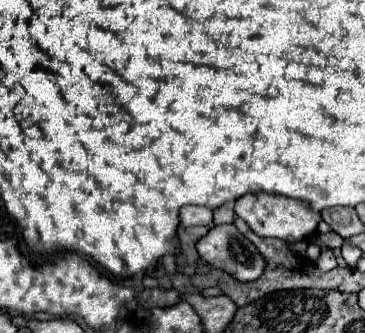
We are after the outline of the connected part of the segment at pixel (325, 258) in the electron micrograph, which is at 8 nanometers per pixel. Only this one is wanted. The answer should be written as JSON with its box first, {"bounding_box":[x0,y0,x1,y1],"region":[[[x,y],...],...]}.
{"bounding_box":[314,248,338,270],"region":[[[326,248],[318,258],[316,258],[316,262],[314,262],[320,270],[332,270],[332,268],[336,268],[338,264],[336,264],[336,258],[334,258],[334,252],[330,250],[330,248]]]}

